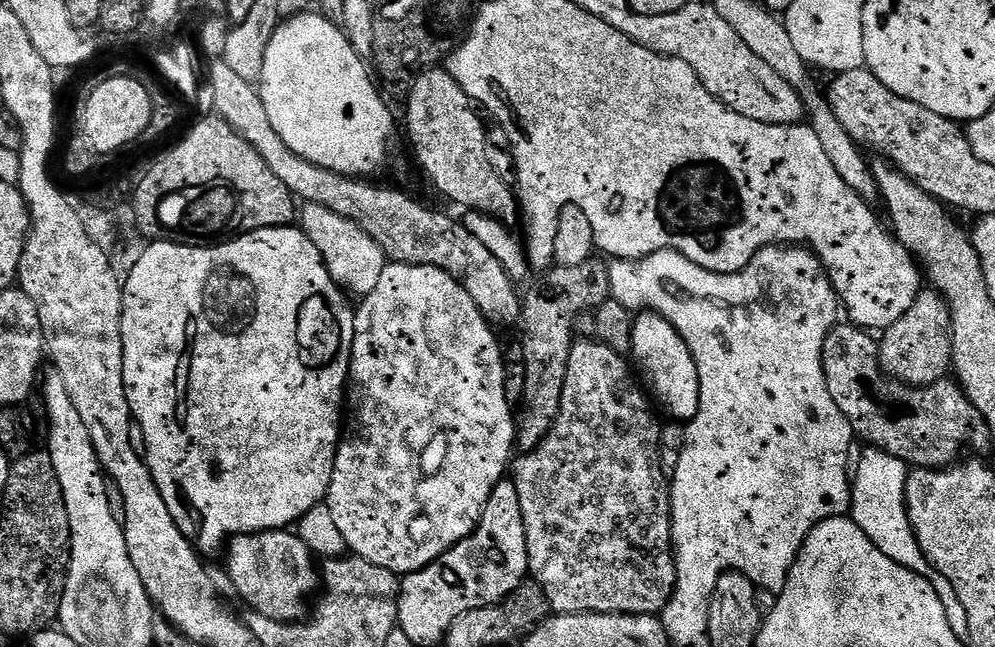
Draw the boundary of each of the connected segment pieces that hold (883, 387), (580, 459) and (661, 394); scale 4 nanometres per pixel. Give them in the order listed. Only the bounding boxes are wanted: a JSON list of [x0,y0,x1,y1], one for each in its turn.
[[824,322,977,470],[514,339,676,614],[631,314,700,422]]

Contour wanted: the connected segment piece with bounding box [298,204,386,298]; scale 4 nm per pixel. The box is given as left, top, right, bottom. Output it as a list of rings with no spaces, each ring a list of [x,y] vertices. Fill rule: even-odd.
[[[317,204],[303,205],[298,216],[298,224],[308,235],[310,242],[314,242],[314,246],[318,246],[332,279],[340,285],[345,293],[363,298],[372,293],[374,286],[378,286],[378,278],[382,278],[386,257],[378,246],[378,242],[374,242],[374,238],[370,238],[370,234],[366,234],[366,230],[362,230],[354,222],[334,214],[334,210],[326,210],[326,206]]]

